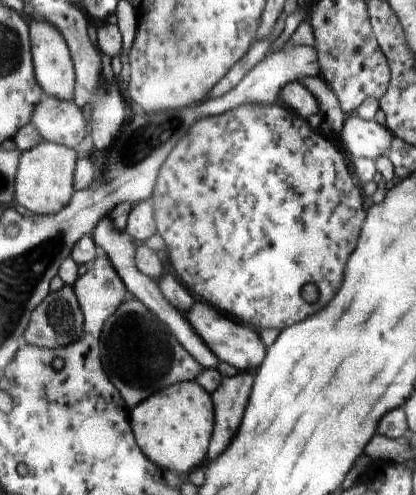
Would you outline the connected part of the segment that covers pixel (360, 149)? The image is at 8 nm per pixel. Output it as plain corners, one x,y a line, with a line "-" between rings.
351,116
345,120
337,140
343,144
343,150
351,156
351,160
367,158
375,162
381,154
387,152
393,136
385,126
377,124
375,120

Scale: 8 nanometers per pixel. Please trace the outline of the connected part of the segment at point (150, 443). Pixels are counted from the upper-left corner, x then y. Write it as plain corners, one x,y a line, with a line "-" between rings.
193,380
171,384
131,408
131,428
141,452
159,468
187,474
201,466
213,428
213,408
207,392

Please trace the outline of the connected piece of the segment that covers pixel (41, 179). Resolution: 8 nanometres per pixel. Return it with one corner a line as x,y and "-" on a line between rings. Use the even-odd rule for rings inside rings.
41,142
35,148
23,152
17,178
15,178
15,204
23,206
31,214
57,214
65,208
69,196
73,196
73,168
77,168
77,154
71,148

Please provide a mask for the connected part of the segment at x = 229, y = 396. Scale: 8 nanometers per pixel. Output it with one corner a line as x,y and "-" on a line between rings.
249,372
221,378
219,388
211,394
213,408
217,408
217,428
213,428
213,444
209,444
209,462
213,462
227,448
233,432
237,430
251,390
251,380

